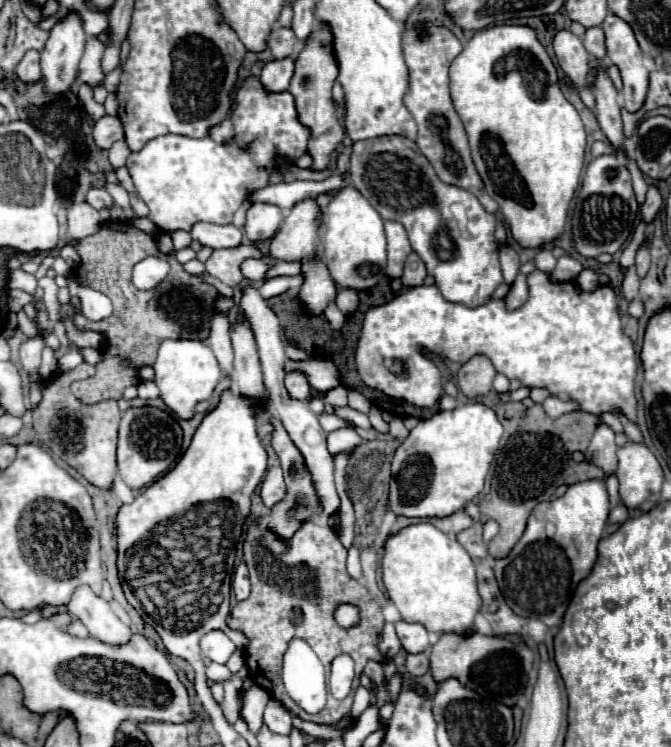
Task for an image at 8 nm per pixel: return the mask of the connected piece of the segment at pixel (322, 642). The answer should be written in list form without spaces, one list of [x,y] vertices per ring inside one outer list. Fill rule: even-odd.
[[[255,522],[247,532],[243,554],[245,564],[249,568],[251,594],[247,600],[239,602],[231,610],[227,626],[243,632],[249,640],[249,644],[245,646],[245,664],[249,668],[249,678],[263,690],[267,690],[295,716],[315,724],[337,726],[351,712],[353,694],[345,700],[337,700],[329,694],[327,706],[319,714],[307,714],[289,698],[289,694],[283,688],[283,652],[291,638],[303,638],[311,644],[311,648],[317,652],[327,670],[335,656],[349,654],[355,660],[357,676],[353,688],[357,688],[359,676],[363,674],[363,668],[369,660],[385,662],[383,654],[377,648],[385,624],[381,606],[375,602],[375,598],[361,582],[353,580],[347,574],[347,550],[341,546],[337,532],[331,528],[321,528],[315,522],[305,522],[291,538],[291,542],[279,542],[279,538],[271,534],[271,530],[259,528],[259,522]],[[339,604],[355,604],[359,608],[359,622],[355,626],[341,628],[335,622],[333,614]]]

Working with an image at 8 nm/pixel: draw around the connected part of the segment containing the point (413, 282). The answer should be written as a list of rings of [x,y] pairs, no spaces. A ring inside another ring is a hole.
[[[411,252],[409,258],[407,258],[407,262],[405,262],[405,272],[403,272],[403,276],[401,276],[403,286],[405,286],[405,288],[421,286],[423,280],[425,280],[425,276],[427,276],[427,272],[425,272],[423,260],[421,260],[415,252]]]

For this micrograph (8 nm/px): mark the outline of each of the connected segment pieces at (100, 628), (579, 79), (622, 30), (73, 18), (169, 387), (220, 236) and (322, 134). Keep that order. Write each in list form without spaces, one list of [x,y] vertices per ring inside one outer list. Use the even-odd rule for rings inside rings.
[[[89,588],[75,590],[71,602],[67,604],[67,610],[87,626],[91,636],[105,644],[123,646],[133,636],[131,628],[115,616],[111,606]]]
[[[559,30],[555,34],[555,38],[553,38],[553,50],[555,50],[559,66],[569,76],[569,80],[573,82],[573,86],[579,90],[583,104],[589,110],[593,110],[595,108],[595,96],[591,94],[589,84],[587,84],[589,54],[587,54],[581,38],[577,38],[569,30]]]
[[[607,14],[601,28],[605,32],[607,60],[619,68],[623,78],[625,108],[629,112],[637,112],[641,110],[647,98],[649,70],[643,64],[635,34],[631,26],[627,26],[627,22],[623,22],[621,18],[615,18],[615,14]]]
[[[75,12],[51,28],[51,36],[41,50],[43,88],[47,94],[59,96],[73,86],[85,50],[85,38],[81,18]]]
[[[167,340],[159,348],[157,364],[155,368],[155,384],[159,388],[159,398],[167,404],[167,408],[183,420],[193,418],[195,406],[203,400],[207,400],[221,374],[219,374],[219,364],[213,356],[213,350],[207,346],[207,342],[195,342],[195,340]]]
[[[197,222],[191,230],[191,236],[209,248],[237,248],[243,242],[243,232],[233,224],[217,226],[209,222]]]
[[[321,22],[319,30],[313,30],[309,38],[303,42],[303,48],[299,50],[295,58],[295,70],[289,82],[289,94],[295,100],[295,110],[297,110],[297,120],[311,130],[311,138],[307,144],[307,154],[313,158],[311,170],[325,170],[331,162],[333,152],[339,148],[343,140],[343,126],[337,120],[337,108],[333,100],[333,84],[339,76],[339,66],[337,66],[337,56],[333,52],[333,34],[329,24]]]

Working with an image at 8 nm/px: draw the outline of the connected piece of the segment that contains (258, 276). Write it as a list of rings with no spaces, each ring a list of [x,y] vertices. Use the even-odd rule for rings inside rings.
[[[247,258],[241,262],[241,274],[253,282],[261,282],[263,280],[263,274],[267,272],[267,264],[263,260],[257,260],[257,258]]]

